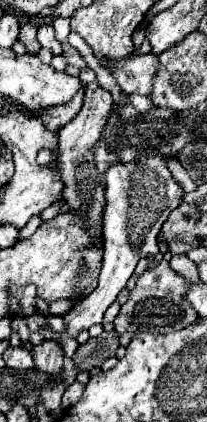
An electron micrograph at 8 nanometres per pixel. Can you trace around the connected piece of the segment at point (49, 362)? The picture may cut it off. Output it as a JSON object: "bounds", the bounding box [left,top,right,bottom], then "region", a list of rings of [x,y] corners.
{"bounds":[34,341,64,379],"region":[[[44,341],[42,345],[34,347],[34,363],[40,373],[48,373],[54,379],[58,379],[58,373],[62,371],[62,361],[64,361],[62,345],[54,341]]]}

